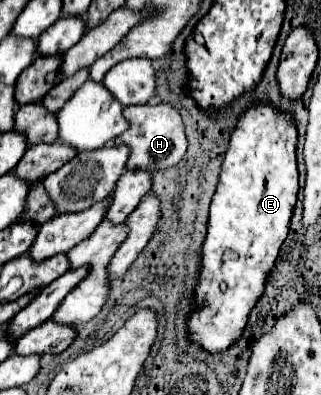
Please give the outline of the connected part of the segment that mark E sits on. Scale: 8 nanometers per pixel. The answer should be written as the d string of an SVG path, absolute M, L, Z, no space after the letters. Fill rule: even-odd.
M266 103L250 105L242 113L238 127L230 135L218 189L210 203L210 217L206 225L206 239L200 249L200 273L194 287L194 309L188 313L188 339L206 353L224 353L244 333L250 311L264 293L268 273L272 271L280 245L284 243L292 209L298 197L298 169L296 169L296 125L286 115Z

